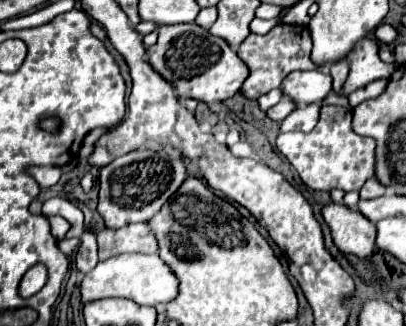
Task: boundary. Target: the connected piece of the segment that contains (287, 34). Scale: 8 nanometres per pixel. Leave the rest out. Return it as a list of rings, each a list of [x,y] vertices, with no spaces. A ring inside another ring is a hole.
[[[277,25],[267,35],[249,35],[241,47],[239,57],[249,67],[249,77],[241,87],[241,93],[245,93],[249,99],[259,99],[261,95],[269,93],[271,89],[279,89],[285,81],[285,75],[291,71],[305,71],[305,69],[317,69],[317,65],[311,61],[311,35],[305,25]]]

